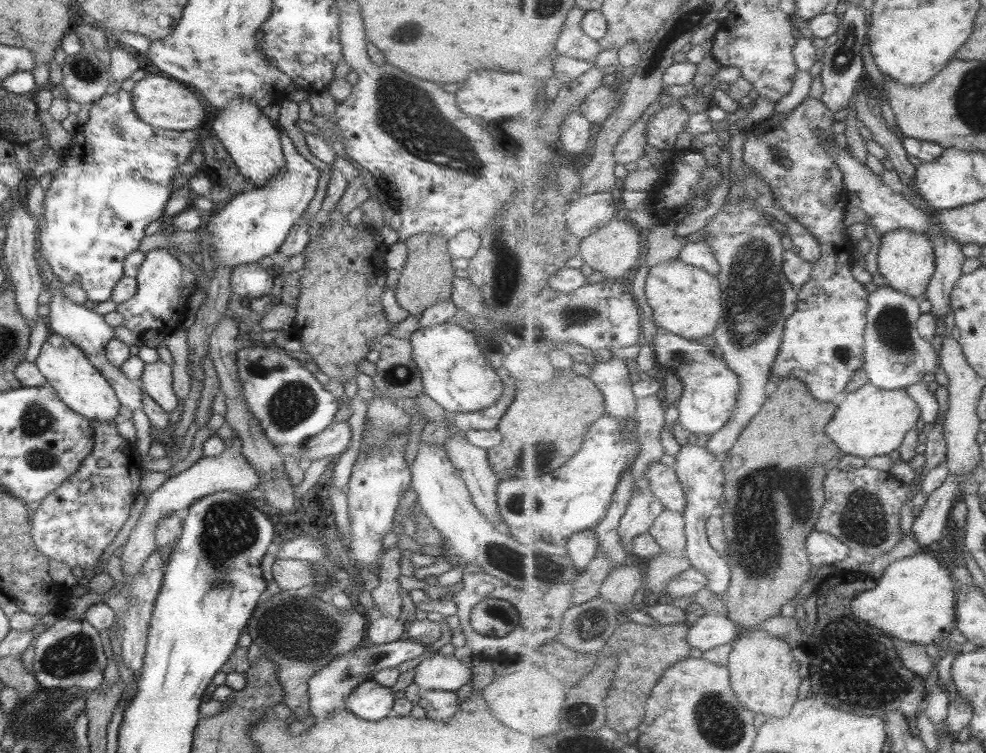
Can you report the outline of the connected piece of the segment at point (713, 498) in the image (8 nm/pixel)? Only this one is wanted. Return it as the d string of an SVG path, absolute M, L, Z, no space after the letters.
M691 439L687 442L687 445L681 446L675 457L674 469L683 482L682 485L688 498L684 510L688 538L688 546L685 550L687 558L691 561L692 567L707 576L708 589L719 597L726 596L732 580L730 566L709 543L706 531L707 521L711 518L711 515L718 512L719 500L727 491L725 488L725 460L716 454L711 454L706 447L691 444Z

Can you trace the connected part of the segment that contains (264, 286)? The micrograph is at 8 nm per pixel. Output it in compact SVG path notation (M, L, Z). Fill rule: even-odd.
M258 262L234 266L228 279L232 292L246 303L251 298L259 298L269 293L274 277L268 275Z

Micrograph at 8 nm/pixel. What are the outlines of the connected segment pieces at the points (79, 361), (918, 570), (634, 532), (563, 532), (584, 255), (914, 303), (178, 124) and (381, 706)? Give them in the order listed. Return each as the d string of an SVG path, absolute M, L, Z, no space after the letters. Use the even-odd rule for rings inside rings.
M49 332L34 365L45 379L45 383L51 384L63 404L73 412L84 416L89 420L89 424L93 421L108 423L111 419L114 420L119 407L114 390L70 340Z
M915 554L891 563L877 582L877 586L871 590L860 592L853 597L851 611L861 619L864 624L881 629L887 636L900 638L907 642L917 644L937 644L942 638L947 638L956 629L957 620L957 582L954 574L947 565L933 556L933 554Z
M653 491L639 492L632 496L618 528L622 542L627 546L627 553L633 553L634 538L649 533L655 519L665 509L666 506Z
M606 413L605 416L602 416L601 419L595 422L594 426L587 431L586 440L583 441L583 446L581 447L581 452L571 460L571 464L567 462L563 468L558 468L554 470L552 473L541 475L541 476L527 476L527 478L514 478L509 480L498 481L496 489L495 489L495 500L496 507L498 510L498 516L500 517L500 522L502 522L508 530L508 534L513 537L518 544L526 545L527 547L537 546L537 548L541 549L545 554L553 554L553 555L568 555L568 540L571 534L575 534L575 532L581 532L582 530L594 529L602 520L605 518L609 507L611 506L613 495L615 494L616 488L618 487L620 478L622 474L630 467L633 463L633 460L638 457L640 453L640 444L636 439L636 426L638 425L638 419L636 418L616 418L616 416L611 416ZM555 536L557 536L557 544L561 544L561 546L557 546L557 548L553 548L553 544L555 544Z
M624 213L611 220L607 226L600 228L595 234L581 240L581 259L593 270L600 272L606 279L623 278L633 266L637 266L641 258L640 230L629 220L624 218Z
M881 287L869 296L870 307L867 311L867 326L864 371L870 383L883 390L898 390L923 380L925 374L934 373L942 368L941 357L937 356L930 340L923 338L918 328L922 315L919 301L914 296L899 292L891 287Z
M147 74L136 82L131 94L131 105L139 121L165 131L187 131L200 127L199 123L205 114L205 104L198 94L175 80Z
M373 680L362 682L344 700L343 708L357 718L375 722L389 716L395 700L390 688L381 687Z

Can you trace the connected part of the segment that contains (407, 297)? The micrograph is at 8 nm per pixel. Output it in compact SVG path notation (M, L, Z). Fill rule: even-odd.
M416 234L408 236L404 242L407 245L408 255L400 270L400 276L395 284L394 299L396 305L402 308L409 316L421 314L425 308L449 300L453 268L451 258L445 253L445 240L440 234Z

